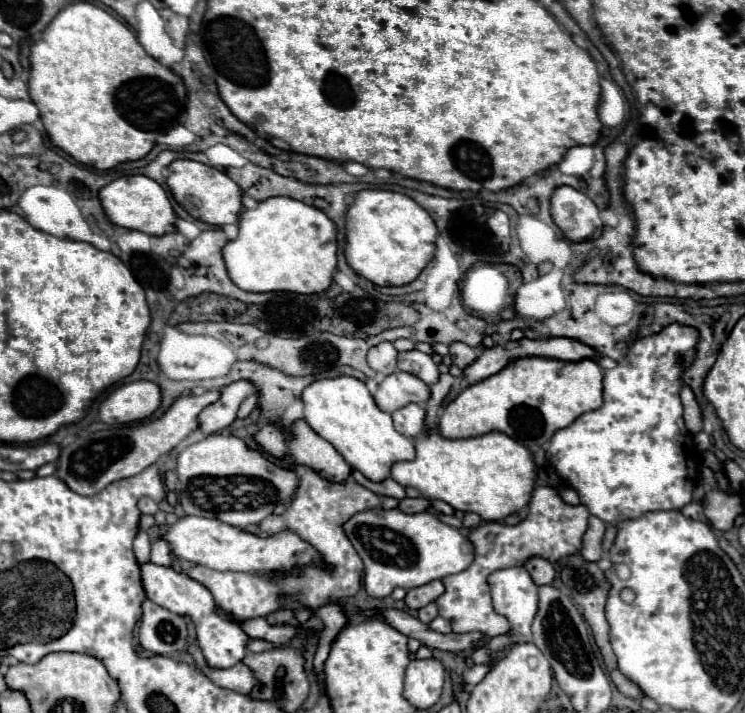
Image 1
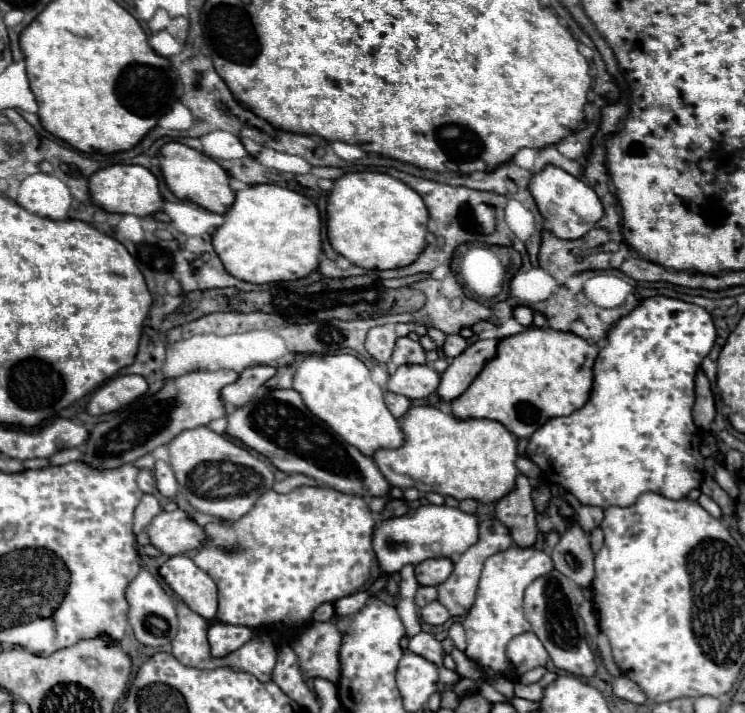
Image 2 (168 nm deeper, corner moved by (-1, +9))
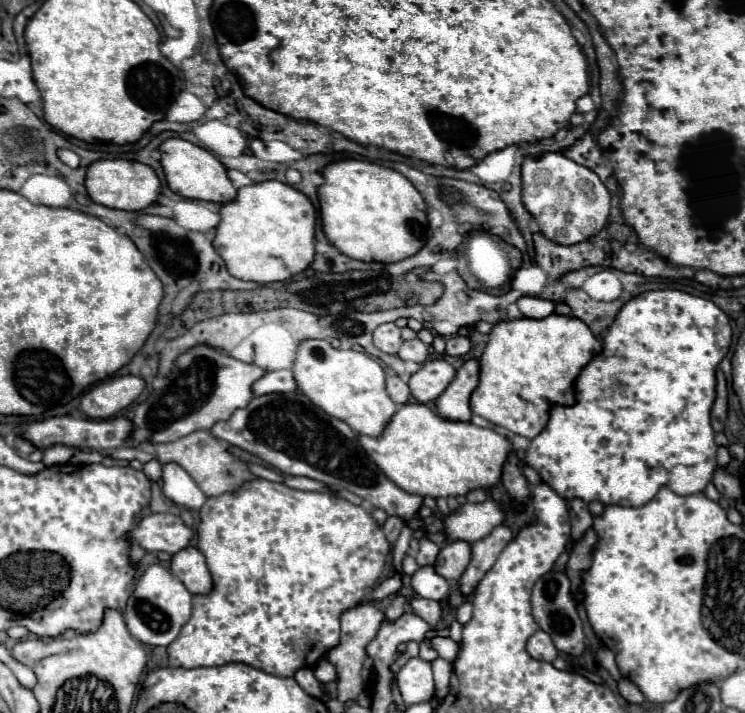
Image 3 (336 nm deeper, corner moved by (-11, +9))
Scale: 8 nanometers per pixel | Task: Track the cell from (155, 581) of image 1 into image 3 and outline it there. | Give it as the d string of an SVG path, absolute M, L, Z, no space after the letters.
M194 546L172 554L170 570L192 594L208 594L212 590L212 576L208 572L206 560Z

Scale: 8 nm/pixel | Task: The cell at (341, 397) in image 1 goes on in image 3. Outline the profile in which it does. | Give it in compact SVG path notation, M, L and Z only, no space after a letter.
M308 338L300 342L292 370L298 388L312 404L328 412L328 416L346 422L356 434L378 436L398 408L386 394L384 368L364 352L338 350L328 340Z

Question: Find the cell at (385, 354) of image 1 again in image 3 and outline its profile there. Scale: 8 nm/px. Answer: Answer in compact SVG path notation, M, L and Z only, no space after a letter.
M380 324L374 330L374 344L386 354L398 354L402 338L400 338L400 328L396 324Z

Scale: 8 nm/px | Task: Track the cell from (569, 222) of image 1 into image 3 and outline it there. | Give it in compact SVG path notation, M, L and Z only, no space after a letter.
M546 152L540 156L524 156L522 204L548 240L568 246L596 236L606 226L610 214L610 192L590 168L576 164L562 152Z

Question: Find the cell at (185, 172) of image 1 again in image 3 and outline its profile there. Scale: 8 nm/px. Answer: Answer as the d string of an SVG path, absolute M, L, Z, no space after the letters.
M168 138L160 144L158 150L160 150L160 164L162 164L166 182L172 192L176 192L184 198L210 200L210 202L218 202L218 204L224 204L224 202L236 198L236 188L232 186L232 182L226 174L226 168L206 148L196 146L182 138Z

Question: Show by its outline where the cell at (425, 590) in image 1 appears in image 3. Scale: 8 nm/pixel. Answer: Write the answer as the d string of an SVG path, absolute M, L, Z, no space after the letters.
M456 540L456 542L448 542L440 550L434 568L446 580L458 580L466 570L468 562L470 562L470 544L464 540Z

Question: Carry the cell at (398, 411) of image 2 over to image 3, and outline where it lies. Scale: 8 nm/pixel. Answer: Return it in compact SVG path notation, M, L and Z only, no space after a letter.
M386 374L386 390L388 390L388 396L396 404L406 404L410 398L408 384L402 378L398 378L396 374Z

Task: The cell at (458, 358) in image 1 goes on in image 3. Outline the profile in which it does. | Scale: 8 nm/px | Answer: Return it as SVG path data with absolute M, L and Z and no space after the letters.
M452 336L446 340L448 356L466 356L470 352L470 340L466 336Z

